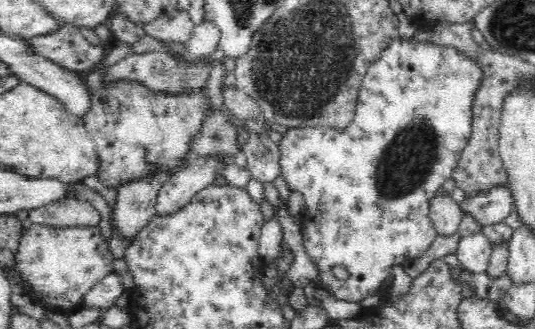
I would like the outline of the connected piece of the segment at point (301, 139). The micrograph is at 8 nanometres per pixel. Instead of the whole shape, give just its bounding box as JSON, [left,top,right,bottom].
[276,37,481,303]

